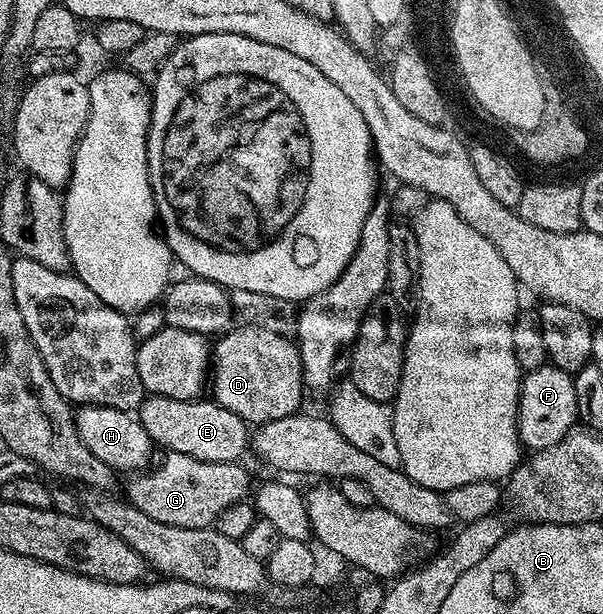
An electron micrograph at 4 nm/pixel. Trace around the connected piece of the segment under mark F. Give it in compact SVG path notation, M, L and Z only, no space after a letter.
M546 364L528 371L521 379L521 395L517 405L517 431L526 451L536 452L559 444L578 425L573 375L558 366Z

